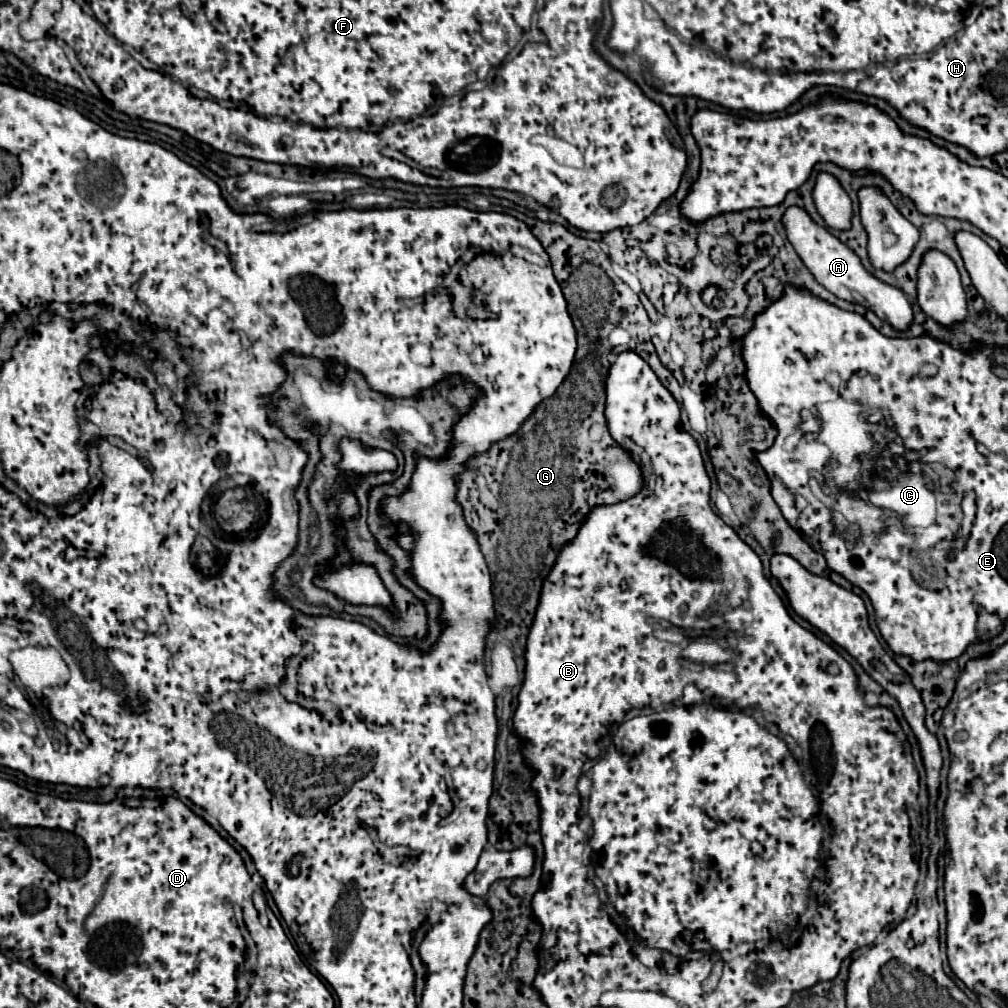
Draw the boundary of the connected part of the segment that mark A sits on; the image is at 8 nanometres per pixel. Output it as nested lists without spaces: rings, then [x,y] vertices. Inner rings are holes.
[[[789,206],[785,210],[781,222],[787,230],[789,242],[793,244],[793,248],[801,256],[803,264],[811,270],[811,274],[815,276],[815,280],[821,286],[825,286],[829,292],[833,292],[841,300],[861,304],[861,306],[873,310],[883,322],[889,322],[893,328],[907,330],[907,326],[911,324],[913,312],[911,312],[911,304],[909,304],[907,296],[901,290],[897,290],[895,286],[889,286],[889,284],[881,282],[879,278],[875,278],[873,274],[869,274],[865,270],[865,266],[861,264],[859,256],[847,244],[843,244],[839,238],[835,238],[827,228],[821,228],[801,206]]]

